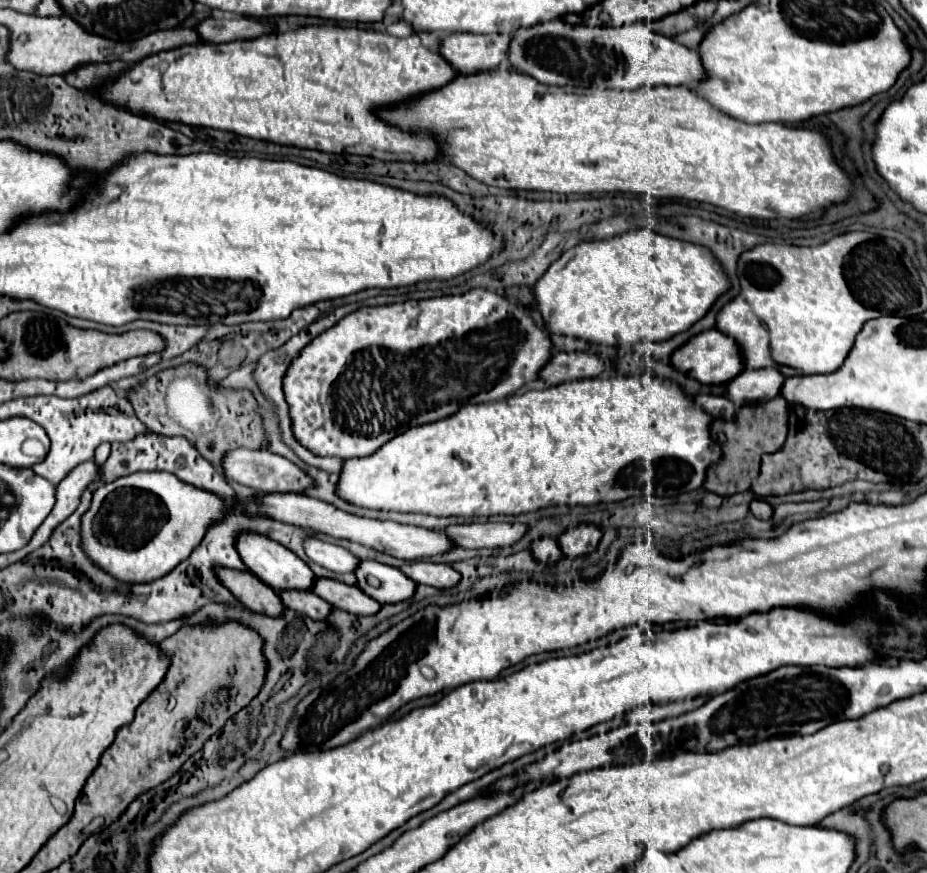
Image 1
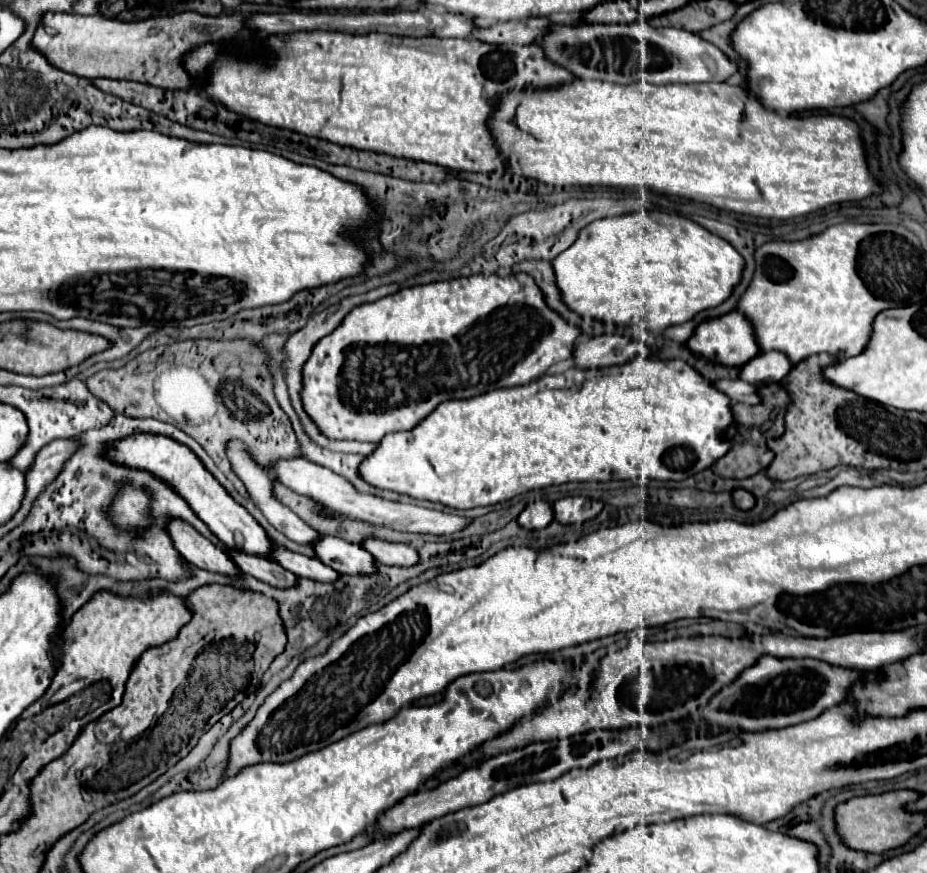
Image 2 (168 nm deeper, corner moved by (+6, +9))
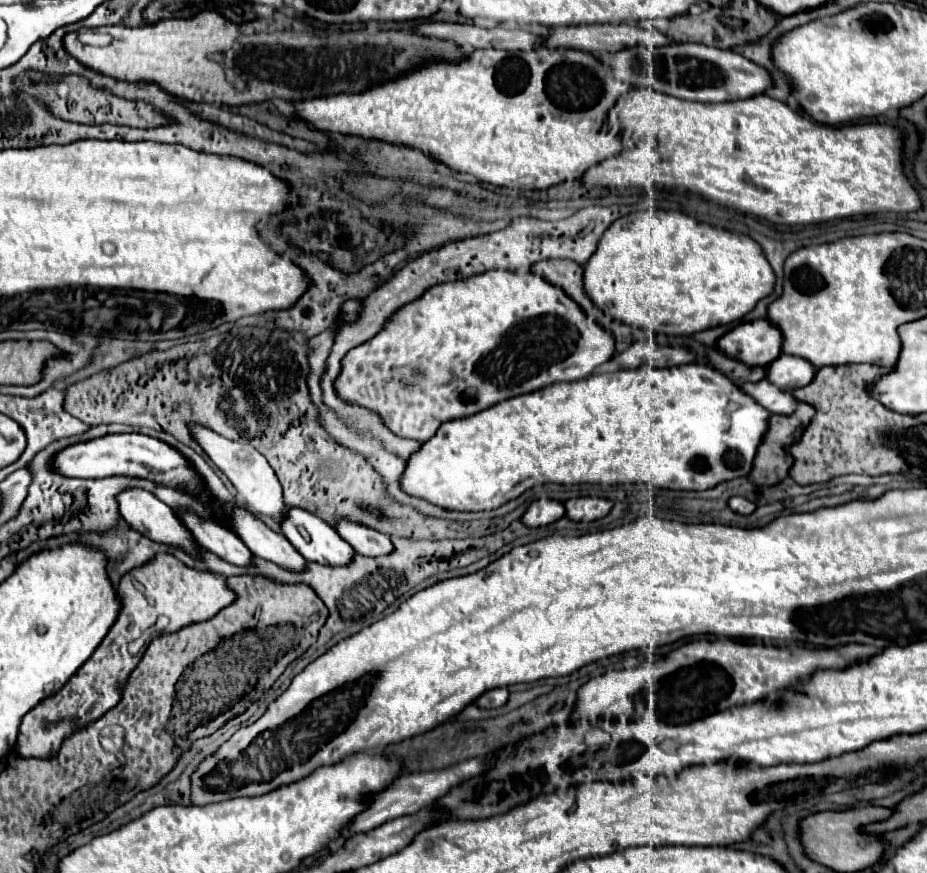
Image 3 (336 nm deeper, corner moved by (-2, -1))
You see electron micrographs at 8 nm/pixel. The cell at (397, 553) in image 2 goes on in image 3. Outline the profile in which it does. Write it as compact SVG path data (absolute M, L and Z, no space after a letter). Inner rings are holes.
M341 521L337 525L337 533L359 553L367 557L379 557L379 555L391 555L395 551L389 537L365 529L363 525L349 525L349 521Z

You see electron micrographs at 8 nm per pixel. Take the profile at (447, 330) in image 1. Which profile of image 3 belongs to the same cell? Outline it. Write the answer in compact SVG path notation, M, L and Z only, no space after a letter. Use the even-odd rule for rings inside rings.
M489 271L483 275L473 275L469 279L461 279L461 281L453 281L453 283L441 283L435 285L431 289L427 289L419 299L399 307L383 325L383 329L371 337L369 341L357 345L355 349L351 349L343 361L341 361L341 373L335 379L333 387L339 395L339 399L343 399L345 403L351 405L359 405L365 407L373 413L377 413L385 427L403 437L403 439L413 439L419 443L425 443L427 439L431 439L435 435L435 431L439 429L441 423L449 421L449 419L459 419L459 417L469 417L473 413L479 413L499 401L523 395L523 393L531 393L531 391L539 391L543 387L549 387L553 383L561 383L561 381L573 381L573 379L583 379L587 377L597 365L609 361L615 353L615 341L611 337L611 333L607 333L605 329L601 329L595 321L587 321L587 317L583 315L583 311L557 287L553 287L551 283L547 283L543 277L535 275L535 273L525 273L525 275L515 275L509 271Z

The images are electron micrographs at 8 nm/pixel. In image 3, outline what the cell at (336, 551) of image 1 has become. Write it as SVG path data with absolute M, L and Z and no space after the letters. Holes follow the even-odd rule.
M189 425L193 437L199 441L199 445L203 447L203 451L213 459L213 463L229 477L229 481L235 485L237 495L245 499L245 503L249 505L249 509L271 517L275 523L281 523L285 519L287 513L287 505L283 501L283 489L281 483L273 471L273 467L269 465L269 461L265 461L265 457L247 443L239 443L239 441L231 441L225 439L217 433L213 433L211 429L199 427L199 425Z

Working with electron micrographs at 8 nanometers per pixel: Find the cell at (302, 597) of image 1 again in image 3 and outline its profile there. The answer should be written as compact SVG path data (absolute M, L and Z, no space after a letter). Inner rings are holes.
M179 515L185 527L193 533L195 541L199 541L205 549L229 561L231 565L251 567L255 555L243 545L243 541L229 529L217 525L213 519L197 519L193 515Z

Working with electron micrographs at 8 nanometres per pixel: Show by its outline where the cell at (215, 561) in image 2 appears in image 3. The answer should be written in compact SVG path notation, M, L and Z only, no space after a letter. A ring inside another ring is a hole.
M131 489L131 491L121 493L121 497L117 497L117 501L119 501L121 517L129 523L131 529L139 531L141 535L149 537L155 543L163 543L163 545L177 547L177 549L189 553L193 559L199 557L199 543L195 541L193 533L183 525L183 521L173 513L173 509L169 509L157 497L153 497L151 493L145 493L143 489Z

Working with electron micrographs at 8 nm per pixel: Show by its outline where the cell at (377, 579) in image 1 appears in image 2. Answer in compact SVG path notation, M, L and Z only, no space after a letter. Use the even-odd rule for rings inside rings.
M321 535L321 539L313 543L313 551L321 563L329 565L337 573L357 575L375 571L373 555L369 555L361 545L353 545L341 537Z

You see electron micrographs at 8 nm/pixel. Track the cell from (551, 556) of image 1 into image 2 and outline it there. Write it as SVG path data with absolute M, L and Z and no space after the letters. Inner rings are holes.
M531 501L519 513L517 523L525 529L541 529L553 521L553 509L547 501Z

